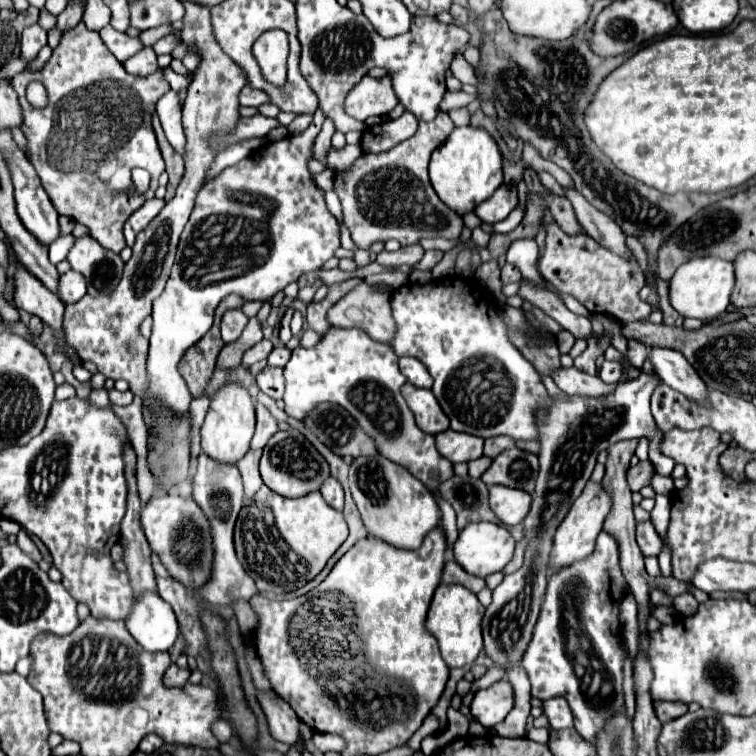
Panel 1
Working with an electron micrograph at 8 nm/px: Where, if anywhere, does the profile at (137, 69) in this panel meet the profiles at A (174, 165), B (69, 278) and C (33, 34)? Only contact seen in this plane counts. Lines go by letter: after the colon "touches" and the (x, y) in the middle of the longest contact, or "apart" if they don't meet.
A: apart
B: apart
C: apart

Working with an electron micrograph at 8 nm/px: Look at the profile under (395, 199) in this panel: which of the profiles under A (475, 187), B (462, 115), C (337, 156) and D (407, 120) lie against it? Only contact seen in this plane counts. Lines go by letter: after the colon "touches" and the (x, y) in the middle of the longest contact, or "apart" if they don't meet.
A: touches (431, 182)
B: touches (451, 119)
C: touches (350, 166)
D: touches (396, 145)

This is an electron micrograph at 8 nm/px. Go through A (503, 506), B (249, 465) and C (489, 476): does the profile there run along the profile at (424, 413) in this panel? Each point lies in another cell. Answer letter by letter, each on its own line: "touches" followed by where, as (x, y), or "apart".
A: apart
B: apart
C: apart

